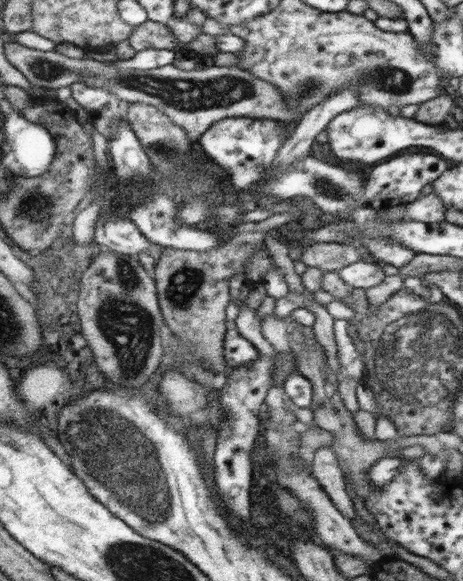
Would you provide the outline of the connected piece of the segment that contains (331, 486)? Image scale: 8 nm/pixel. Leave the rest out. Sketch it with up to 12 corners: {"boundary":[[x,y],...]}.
{"boundary":[[331,447],[315,449],[311,470],[343,517],[353,501]]}

